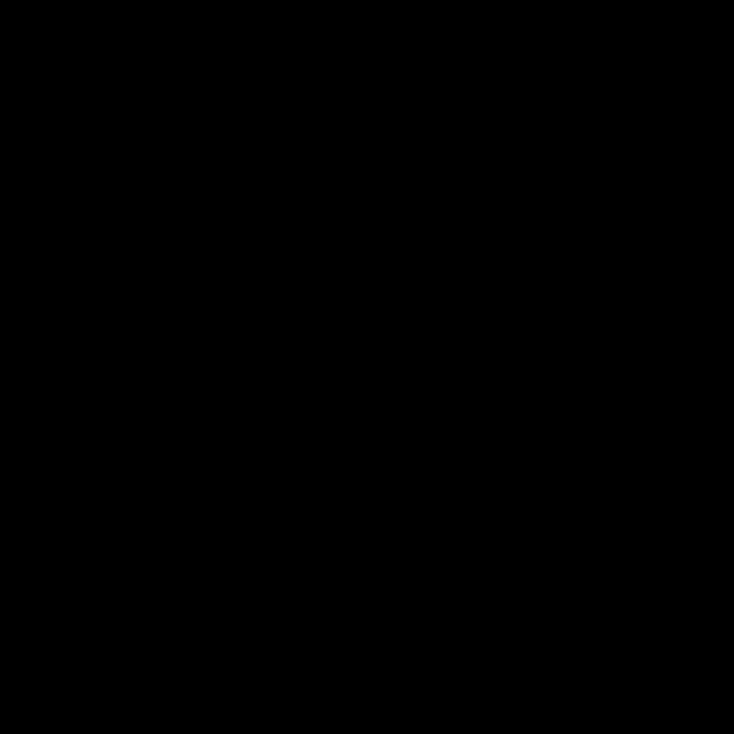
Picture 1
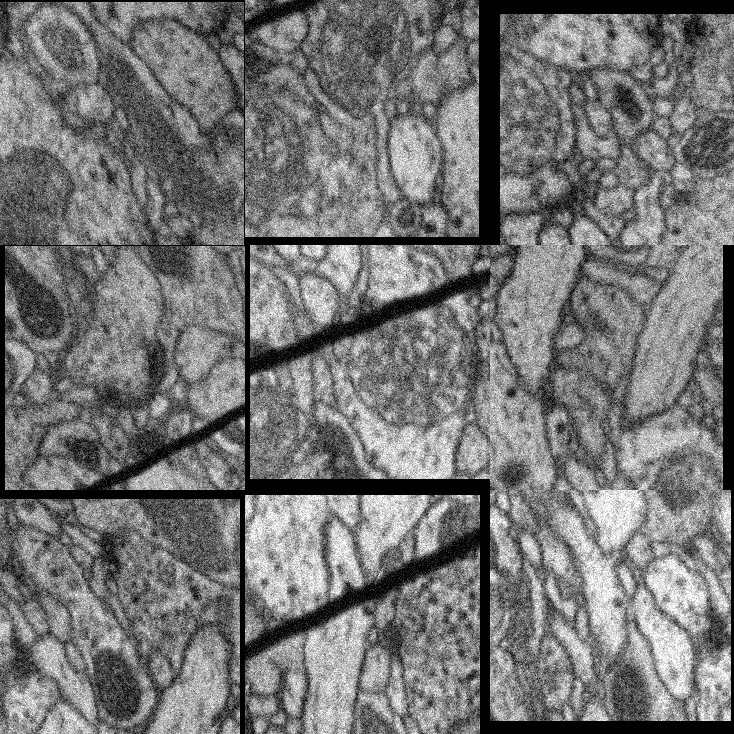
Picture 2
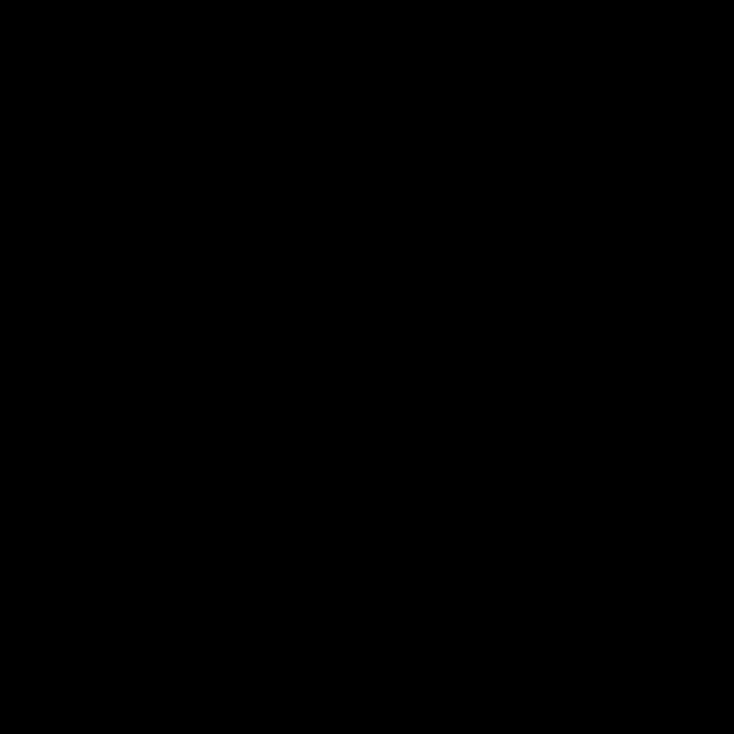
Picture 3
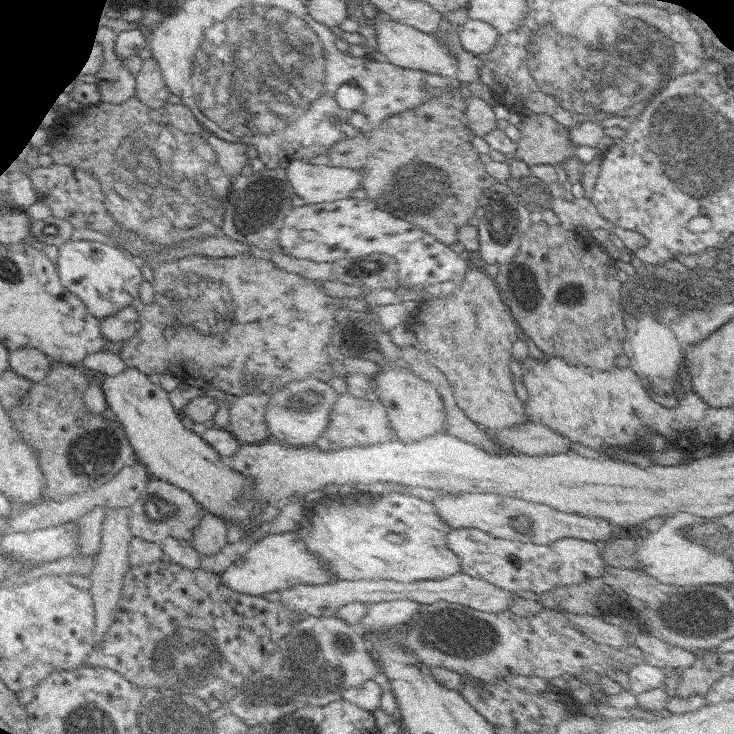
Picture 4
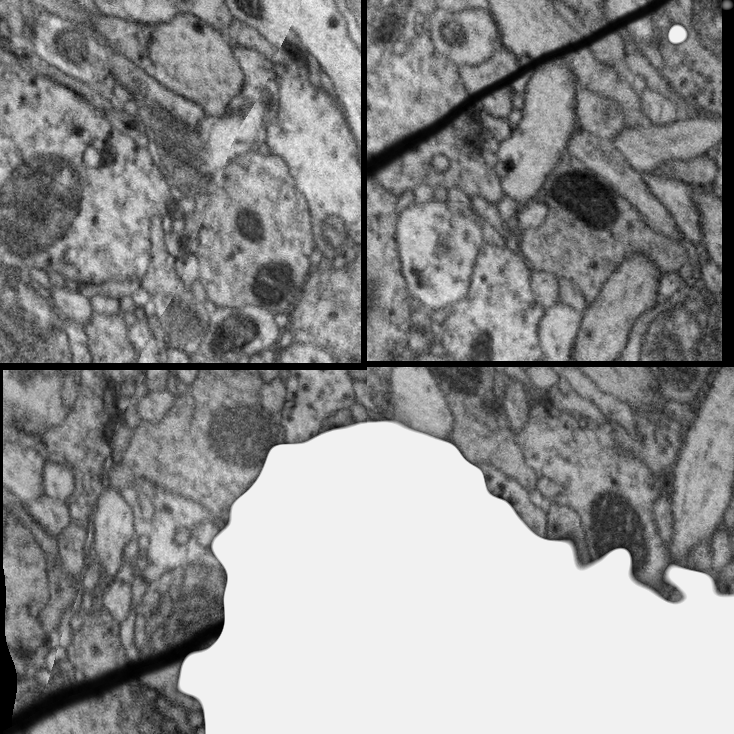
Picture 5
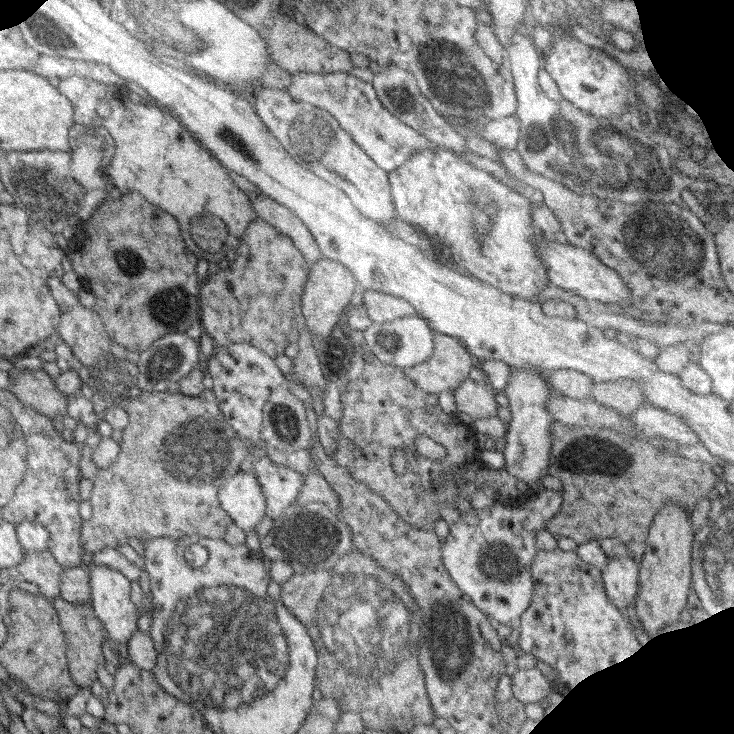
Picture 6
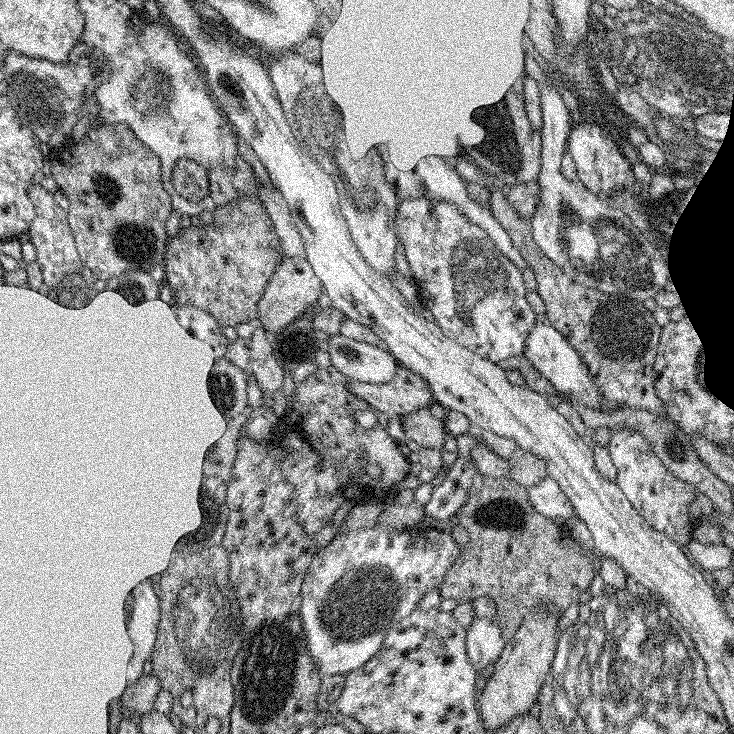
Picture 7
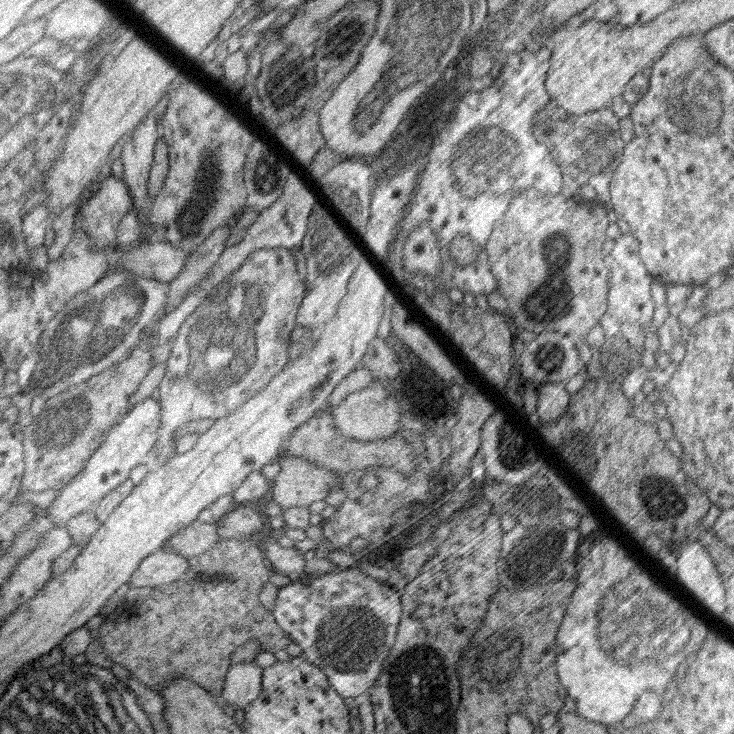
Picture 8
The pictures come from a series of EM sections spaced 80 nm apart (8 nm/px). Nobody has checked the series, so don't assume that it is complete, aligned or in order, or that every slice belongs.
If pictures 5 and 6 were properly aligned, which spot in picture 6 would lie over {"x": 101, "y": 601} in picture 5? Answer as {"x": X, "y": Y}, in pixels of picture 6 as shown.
{"x": 122, "y": 655}

